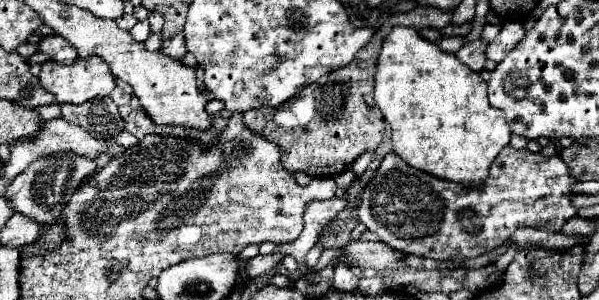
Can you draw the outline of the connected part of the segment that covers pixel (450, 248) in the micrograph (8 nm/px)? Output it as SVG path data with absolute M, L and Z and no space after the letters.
M511 149L509 153L499 155L499 159L489 171L483 191L467 189L457 183L429 177L427 173L407 165L403 159L399 159L399 155L389 153L381 161L381 167L369 181L367 189L363 191L359 219L369 231L377 233L389 247L397 251L415 253L419 257L429 257L437 261L455 257L473 259L499 247L519 227L561 231L563 223L571 217L577 217L579 213L579 209L571 205L571 199L575 195L575 183L577 179L569 173L569 167L561 157L543 157L541 153L529 153L523 149Z

